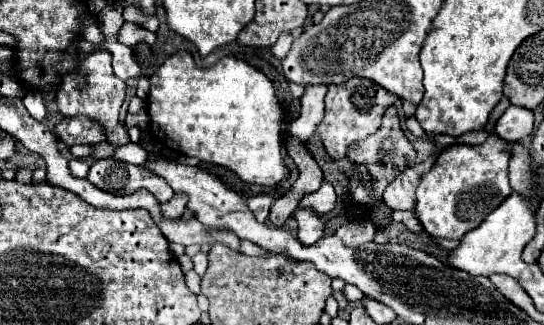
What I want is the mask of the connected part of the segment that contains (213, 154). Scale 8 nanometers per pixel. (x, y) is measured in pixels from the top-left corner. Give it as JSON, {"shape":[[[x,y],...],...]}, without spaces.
{"shape":[[[180,49],[150,75],[148,113],[154,131],[162,133],[166,139],[174,139],[174,147],[180,153],[232,169],[246,183],[274,189],[292,173],[282,157],[284,111],[276,99],[274,87],[264,73],[242,59],[222,57],[212,67],[198,67],[192,53]]]}

